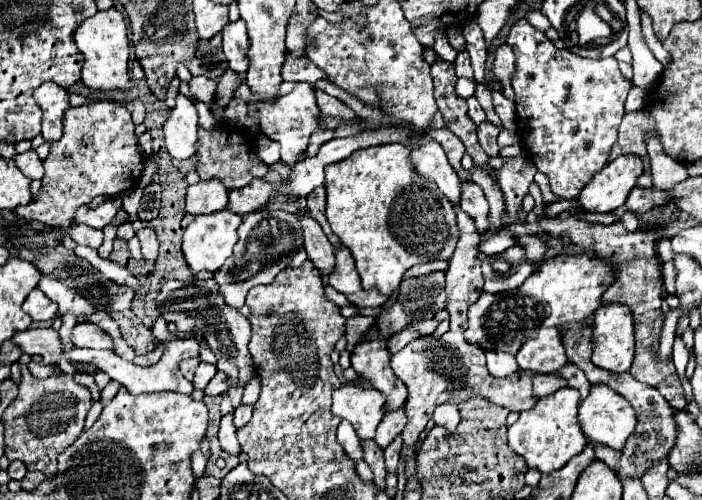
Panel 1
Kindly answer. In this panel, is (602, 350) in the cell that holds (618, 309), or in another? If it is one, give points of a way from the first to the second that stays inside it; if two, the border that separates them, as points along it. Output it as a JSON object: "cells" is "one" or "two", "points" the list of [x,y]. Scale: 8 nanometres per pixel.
{"cells":"one","points":[[607,343]]}

